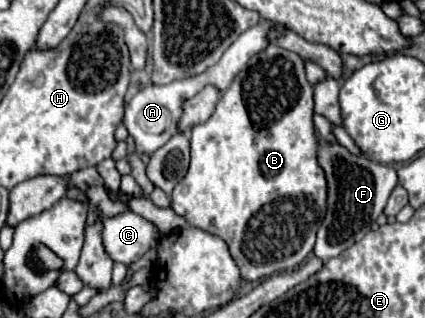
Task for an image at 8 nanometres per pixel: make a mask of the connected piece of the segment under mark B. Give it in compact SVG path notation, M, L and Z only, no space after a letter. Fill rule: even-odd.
M272 43L268 45L262 53L254 55L248 65L236 75L236 79L232 81L232 85L222 93L212 117L202 123L196 125L192 129L192 139L190 139L190 147L192 147L192 161L190 161L190 169L186 173L186 177L174 187L172 191L172 209L176 211L176 215L184 217L188 221L190 227L198 227L204 229L212 235L218 235L220 239L226 241L232 259L236 261L236 265L240 267L240 275L244 281L258 281L264 277L270 277L274 273L280 271L292 271L294 267L298 267L312 251L314 247L314 239L316 239L316 231L324 219L326 213L326 179L324 179L324 171L316 161L316 147L318 147L318 139L316 139L316 129L314 129L314 121L312 121L312 113L314 113L314 99L312 99L312 87L306 81L306 73L304 73L304 61L300 55L282 49L280 45Z

